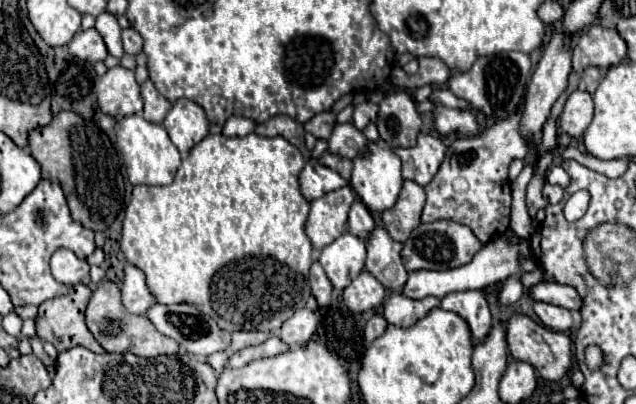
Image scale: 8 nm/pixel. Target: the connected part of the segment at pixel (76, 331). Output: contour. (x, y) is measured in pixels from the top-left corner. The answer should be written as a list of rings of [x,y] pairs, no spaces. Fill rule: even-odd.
[[[75,284],[69,288],[69,292],[65,296],[57,296],[57,298],[51,298],[47,302],[43,302],[39,306],[39,314],[35,318],[37,322],[37,336],[49,344],[55,346],[57,352],[65,352],[69,348],[75,348],[75,346],[83,346],[83,348],[89,348],[91,352],[105,352],[99,342],[93,338],[93,334],[87,330],[85,326],[85,308],[87,308],[87,302],[91,298],[91,290],[89,286],[85,284]]]

